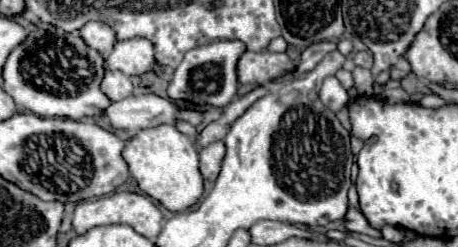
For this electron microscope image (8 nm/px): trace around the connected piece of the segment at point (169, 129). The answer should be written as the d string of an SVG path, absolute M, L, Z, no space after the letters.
M171 124L147 128L135 134L127 142L123 158L131 170L131 176L137 180L139 188L171 212L183 212L191 208L203 194L199 154L195 152L191 140Z

